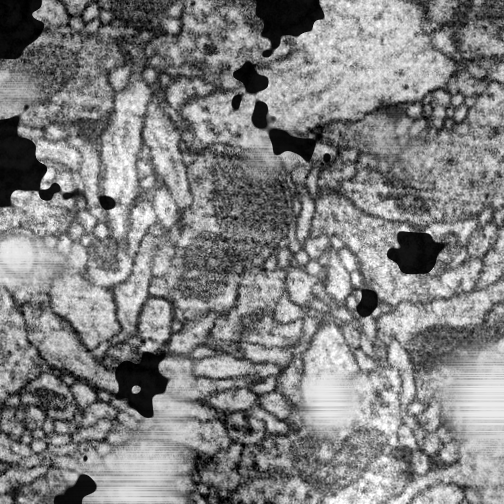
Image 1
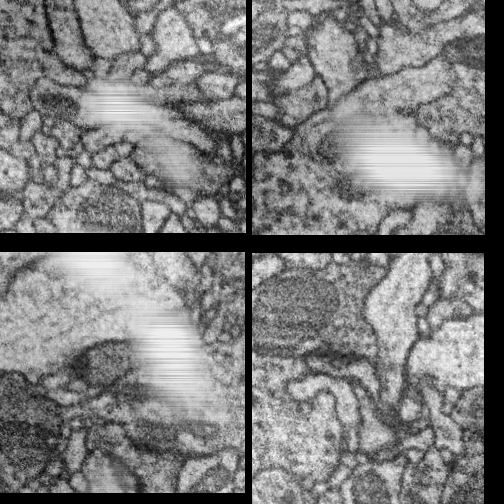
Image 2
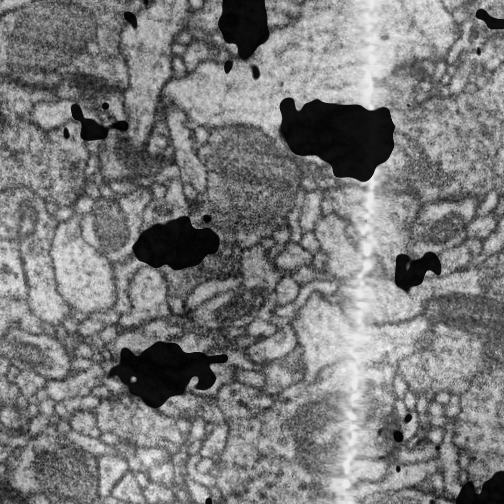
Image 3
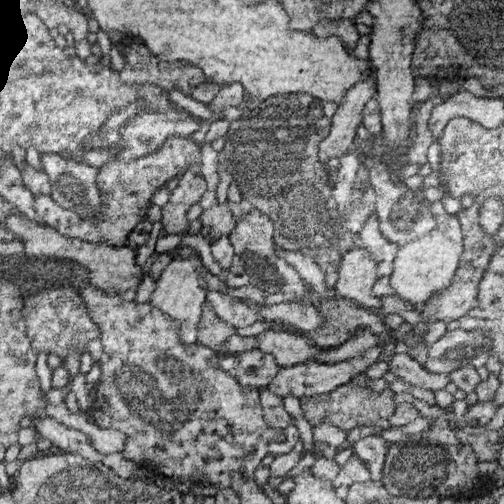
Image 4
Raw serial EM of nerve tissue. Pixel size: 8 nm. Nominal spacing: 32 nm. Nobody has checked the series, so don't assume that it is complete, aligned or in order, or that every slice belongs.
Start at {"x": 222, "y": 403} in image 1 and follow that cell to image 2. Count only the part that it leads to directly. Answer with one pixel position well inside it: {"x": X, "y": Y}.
{"x": 231, "y": 115}

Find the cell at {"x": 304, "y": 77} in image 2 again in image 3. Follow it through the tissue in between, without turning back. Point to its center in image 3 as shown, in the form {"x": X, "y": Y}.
{"x": 265, "y": 349}

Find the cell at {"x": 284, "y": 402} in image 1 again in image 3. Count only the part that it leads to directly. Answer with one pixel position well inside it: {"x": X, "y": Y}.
{"x": 258, "y": 380}

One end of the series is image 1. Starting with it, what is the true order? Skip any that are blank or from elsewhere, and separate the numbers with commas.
1, 4, 3, 2

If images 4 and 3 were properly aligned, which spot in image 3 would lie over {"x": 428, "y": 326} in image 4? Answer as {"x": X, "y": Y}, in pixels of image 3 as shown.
{"x": 73, "y": 335}

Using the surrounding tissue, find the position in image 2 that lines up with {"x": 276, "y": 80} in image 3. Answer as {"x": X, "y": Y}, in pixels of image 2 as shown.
{"x": 32, "y": 322}

